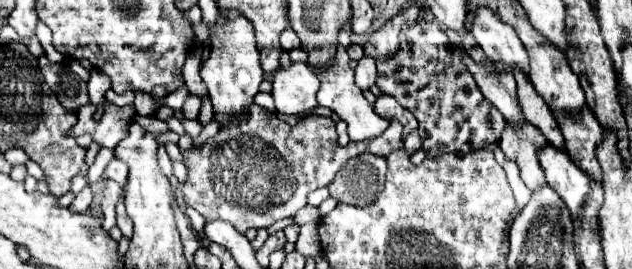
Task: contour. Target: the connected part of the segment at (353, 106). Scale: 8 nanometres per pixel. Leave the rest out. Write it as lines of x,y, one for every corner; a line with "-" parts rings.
341,36
339,46
337,46
337,56
335,56
331,68
315,70
315,74
319,74
319,80
321,80
317,102
319,102
319,106
329,106
347,124
347,134
349,134
351,142
359,142
361,138
373,138
373,136
383,134
387,130
389,122
373,112
373,106
363,98
361,90
355,86
353,70
349,68
347,44
349,44
349,36
345,36
345,38

